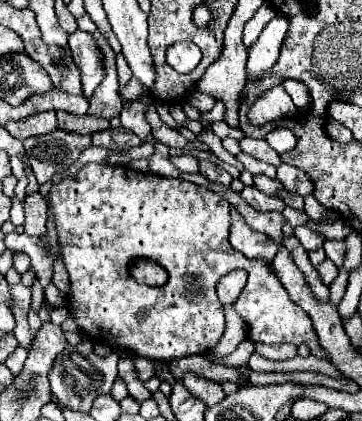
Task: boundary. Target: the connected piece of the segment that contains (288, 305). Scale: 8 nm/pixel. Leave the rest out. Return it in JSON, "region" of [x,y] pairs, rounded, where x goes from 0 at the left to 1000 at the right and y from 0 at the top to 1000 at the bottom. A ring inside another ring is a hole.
{"region":[[[251,385],[202,418],[185,418],[152,437],[130,461],[130,485],[152,523],[169,618],[196,670],[196,689],[185,698],[191,751],[262,817],[296,817],[312,831],[356,831],[367,846],[450,865],[511,846],[583,836],[605,817],[622,784],[622,741],[594,698],[594,679],[610,656],[666,637],[688,651],[688,665],[655,708],[649,736],[688,774],[693,808],[727,817],[848,812],[859,841],[903,850],[876,812],[854,746],[798,708],[743,622],[688,618],[633,580],[633,485],[566,442],[539,442],[494,423],[456,423],[417,409],[390,413],[334,390],[312,394],[296,385]],[[373,613],[412,613],[445,627],[467,646],[467,670],[445,684],[378,675],[356,651],[356,622]]]}

